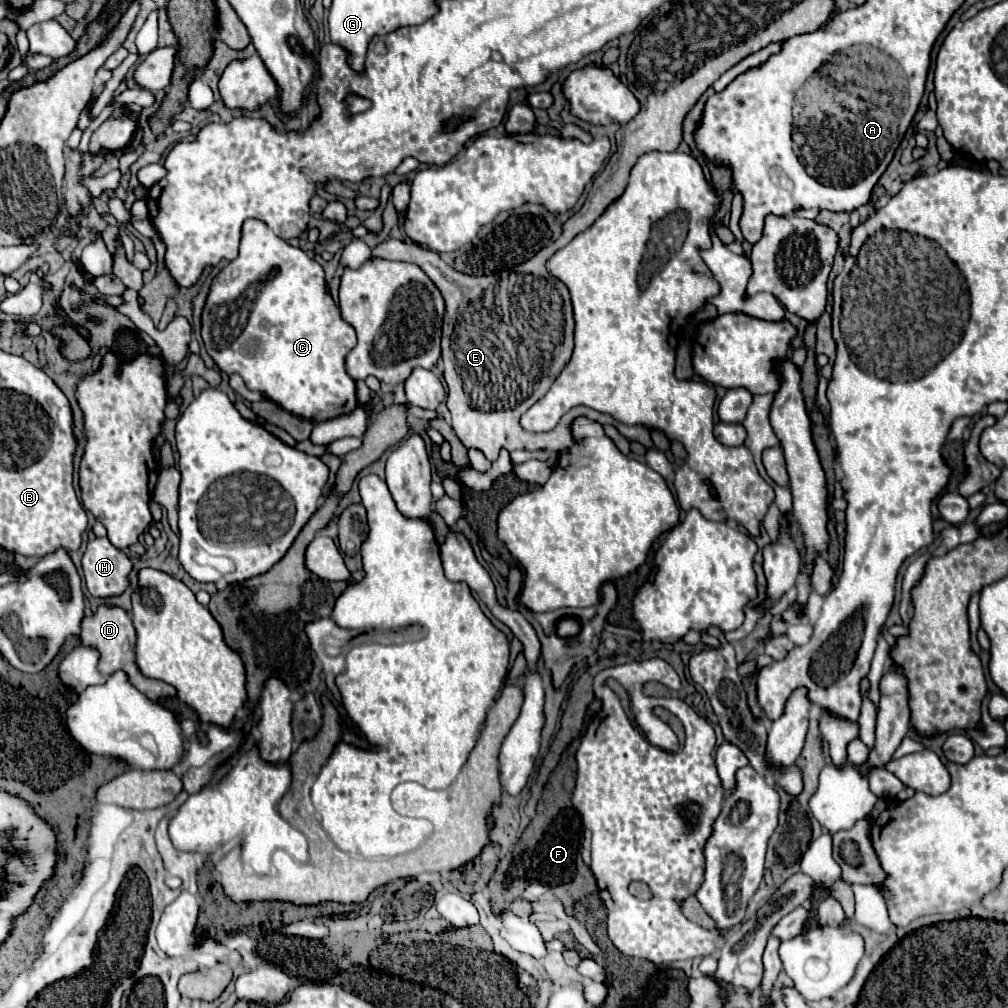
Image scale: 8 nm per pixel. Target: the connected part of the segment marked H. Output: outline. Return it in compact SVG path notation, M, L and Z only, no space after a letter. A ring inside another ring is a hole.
M107 537L91 539L81 563L87 589L93 597L111 597L125 591L131 561Z

